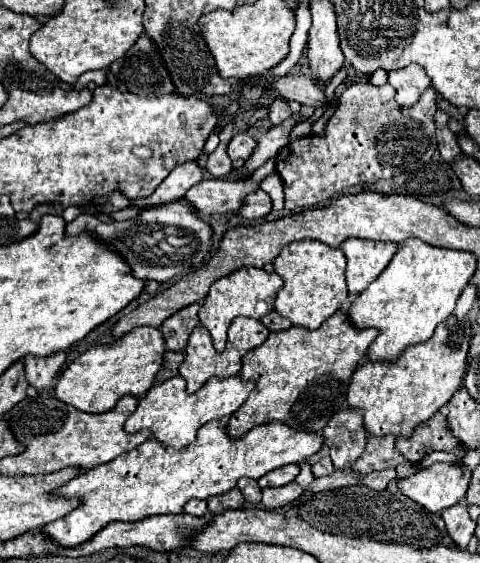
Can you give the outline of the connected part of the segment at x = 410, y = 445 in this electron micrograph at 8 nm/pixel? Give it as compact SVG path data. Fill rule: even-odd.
M442 412L434 414L426 426L418 426L412 438L398 438L396 444L410 462L420 462L422 456L432 448L440 452L454 452L462 446L462 442L452 434Z

